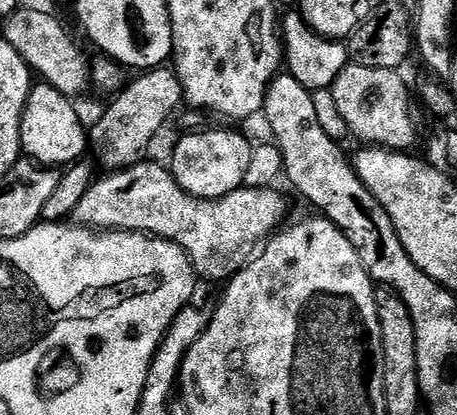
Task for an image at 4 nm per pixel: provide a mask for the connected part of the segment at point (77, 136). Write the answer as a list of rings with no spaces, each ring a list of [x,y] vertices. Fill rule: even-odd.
[[[47,84],[33,85],[26,100],[20,125],[20,149],[33,162],[53,168],[67,168],[85,157],[90,146],[90,134],[80,123],[73,99],[67,98],[58,88]],[[85,150],[85,154],[84,154]]]

